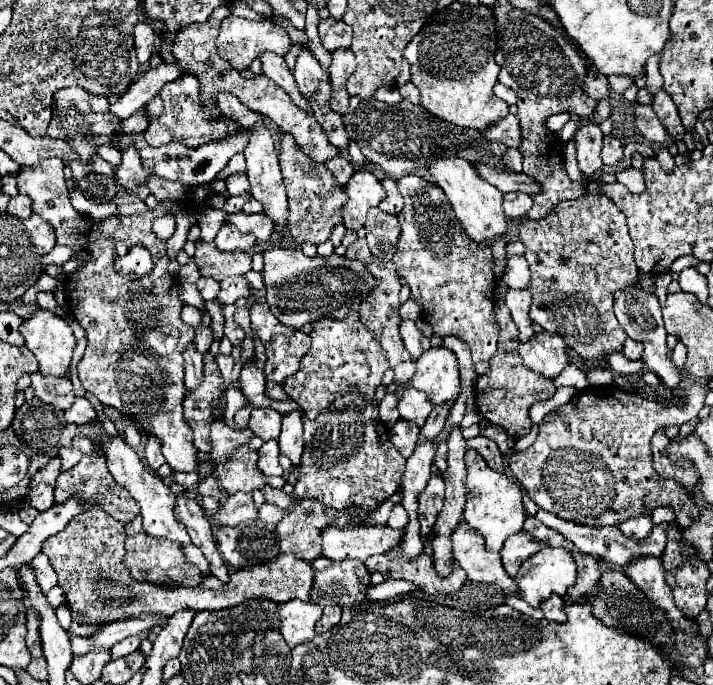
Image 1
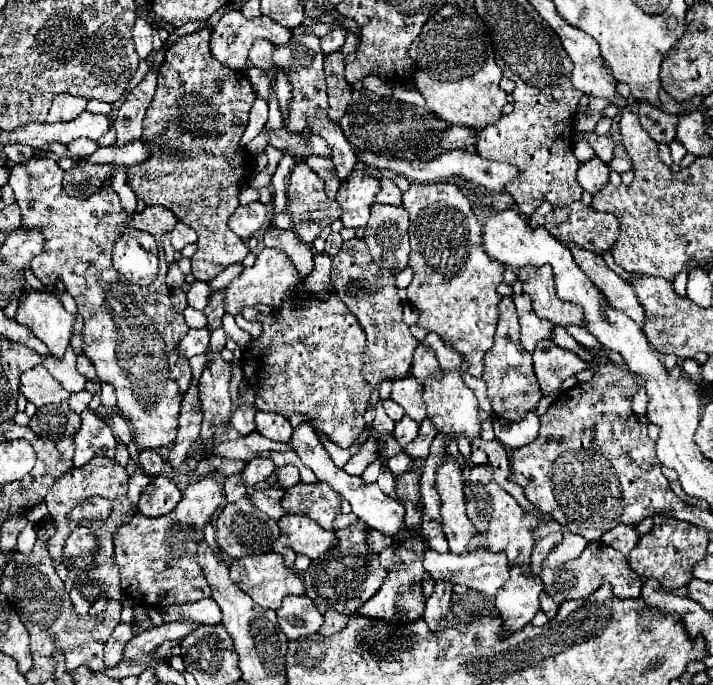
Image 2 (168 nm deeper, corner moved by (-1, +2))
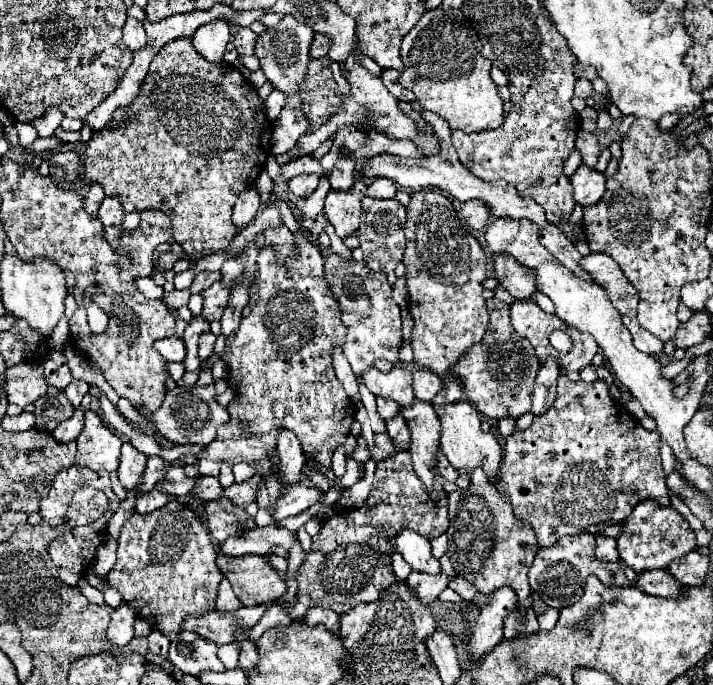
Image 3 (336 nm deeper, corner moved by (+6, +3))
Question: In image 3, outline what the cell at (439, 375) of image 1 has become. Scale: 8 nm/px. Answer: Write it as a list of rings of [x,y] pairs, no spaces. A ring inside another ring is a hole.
[[[450,402],[450,404],[442,404],[442,406],[434,406],[436,416],[442,422],[442,438],[440,438],[440,450],[446,454],[446,458],[450,460],[450,464],[458,470],[458,472],[472,472],[474,468],[482,468],[486,472],[486,476],[490,480],[496,478],[496,470],[500,466],[502,460],[502,448],[498,444],[498,440],[492,434],[482,432],[480,428],[480,414],[476,412],[476,408],[466,402]]]

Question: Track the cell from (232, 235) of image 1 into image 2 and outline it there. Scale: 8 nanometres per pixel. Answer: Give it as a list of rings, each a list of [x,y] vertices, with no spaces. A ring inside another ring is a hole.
[[[253,201],[249,205],[241,205],[237,207],[237,211],[231,215],[229,219],[229,227],[245,241],[249,237],[253,237],[255,233],[259,233],[267,221],[267,205],[263,205],[261,201]]]

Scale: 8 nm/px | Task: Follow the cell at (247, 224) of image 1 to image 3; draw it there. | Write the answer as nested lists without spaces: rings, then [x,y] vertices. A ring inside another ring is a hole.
[[[294,234],[294,252],[296,256],[280,258],[276,246],[268,244],[258,254],[260,284],[256,292],[250,292],[248,300],[252,314],[242,318],[236,336],[228,338],[228,384],[236,392],[234,400],[228,404],[230,424],[224,424],[218,432],[218,438],[200,454],[198,466],[202,476],[218,476],[222,460],[230,464],[254,464],[260,458],[268,458],[268,452],[276,448],[276,432],[280,428],[292,430],[298,436],[306,458],[330,468],[334,450],[342,446],[350,434],[350,426],[356,416],[356,404],[344,392],[332,364],[332,352],[336,348],[342,348],[346,340],[346,328],[340,318],[340,308],[326,282],[324,258],[320,254],[320,248],[306,236]]]

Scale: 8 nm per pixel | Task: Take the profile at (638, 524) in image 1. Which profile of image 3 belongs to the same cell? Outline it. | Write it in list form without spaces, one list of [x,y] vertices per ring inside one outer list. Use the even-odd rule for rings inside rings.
[[[604,534],[596,536],[596,554],[602,560],[608,562],[618,562],[618,546],[616,546],[616,538],[608,538]]]

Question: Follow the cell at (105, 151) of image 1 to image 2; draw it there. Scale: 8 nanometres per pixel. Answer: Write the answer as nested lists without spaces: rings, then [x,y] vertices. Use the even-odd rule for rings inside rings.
[[[73,139],[71,143],[65,145],[73,157],[79,157],[79,159],[85,159],[87,155],[91,155],[99,145],[91,139]]]

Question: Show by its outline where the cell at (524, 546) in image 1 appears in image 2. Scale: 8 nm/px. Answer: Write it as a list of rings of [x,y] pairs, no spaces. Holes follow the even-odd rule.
[[[479,549],[475,553],[435,553],[435,551],[427,551],[423,557],[423,567],[427,571],[427,575],[433,581],[451,581],[453,585],[467,585],[469,589],[475,589],[479,593],[487,593],[487,595],[495,595],[497,589],[503,585],[503,581],[507,581],[509,575],[509,565],[507,565],[507,557],[505,553],[489,553],[485,549]]]

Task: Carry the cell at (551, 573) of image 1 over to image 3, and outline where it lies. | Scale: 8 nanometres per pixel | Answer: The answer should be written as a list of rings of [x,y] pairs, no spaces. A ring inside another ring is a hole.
[[[504,584],[496,592],[490,594],[488,604],[480,610],[480,616],[476,620],[476,626],[472,630],[470,642],[468,642],[468,654],[472,660],[484,656],[490,652],[500,640],[504,638],[504,620],[510,612],[518,608],[516,604],[516,592]]]

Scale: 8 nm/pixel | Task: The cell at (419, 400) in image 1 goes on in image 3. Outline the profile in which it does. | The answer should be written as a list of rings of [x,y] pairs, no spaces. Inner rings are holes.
[[[394,366],[388,374],[382,374],[376,368],[370,368],[370,372],[364,374],[364,384],[374,396],[384,396],[388,400],[402,402],[402,408],[408,408],[414,404],[412,372],[408,368]]]

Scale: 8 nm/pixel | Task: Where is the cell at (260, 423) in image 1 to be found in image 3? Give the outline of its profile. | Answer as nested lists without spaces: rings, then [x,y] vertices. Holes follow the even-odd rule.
[[[280,430],[276,436],[276,450],[280,456],[280,472],[284,476],[284,484],[296,484],[304,468],[304,454],[300,440],[292,432]]]

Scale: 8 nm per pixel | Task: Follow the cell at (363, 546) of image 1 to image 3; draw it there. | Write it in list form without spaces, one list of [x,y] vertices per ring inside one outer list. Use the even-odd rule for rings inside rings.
[[[270,524],[266,528],[256,528],[248,532],[248,536],[240,536],[240,540],[226,540],[224,544],[220,544],[220,550],[226,556],[244,556],[244,554],[266,556],[272,552],[274,546],[290,550],[294,542],[296,542],[296,532],[278,524]]]

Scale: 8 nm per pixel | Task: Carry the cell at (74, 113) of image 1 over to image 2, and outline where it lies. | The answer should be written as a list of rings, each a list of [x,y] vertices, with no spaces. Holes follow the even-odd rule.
[[[61,93],[53,99],[53,105],[51,105],[51,111],[49,115],[45,117],[47,123],[57,123],[57,121],[71,121],[75,117],[79,117],[83,113],[87,105],[87,99],[83,97],[73,97],[69,93]]]

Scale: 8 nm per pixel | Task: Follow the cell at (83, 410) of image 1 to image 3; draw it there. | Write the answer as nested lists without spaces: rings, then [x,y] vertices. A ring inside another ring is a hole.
[[[72,380],[68,386],[66,386],[66,396],[68,396],[68,400],[72,402],[72,406],[74,408],[80,408],[80,402],[82,402],[82,398],[86,396],[86,392],[88,392],[88,384],[84,382],[84,380]]]

